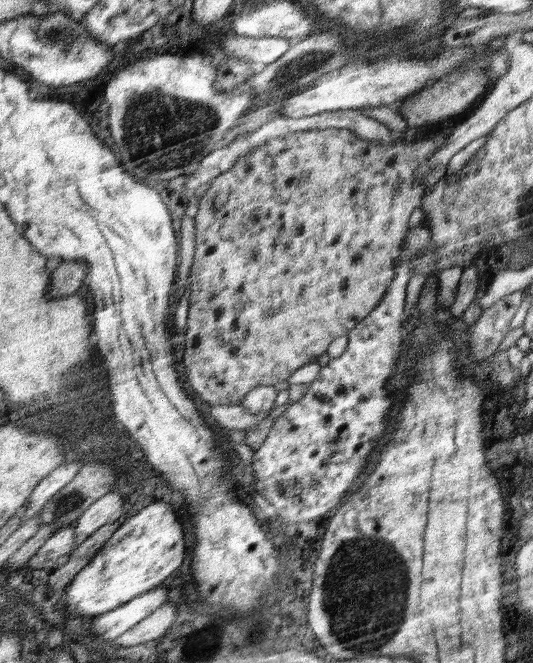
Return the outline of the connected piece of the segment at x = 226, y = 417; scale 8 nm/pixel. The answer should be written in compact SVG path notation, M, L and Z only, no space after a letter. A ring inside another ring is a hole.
M211 405L209 410L210 416L218 422L218 425L229 430L245 430L269 415L269 410L252 414L242 405Z

